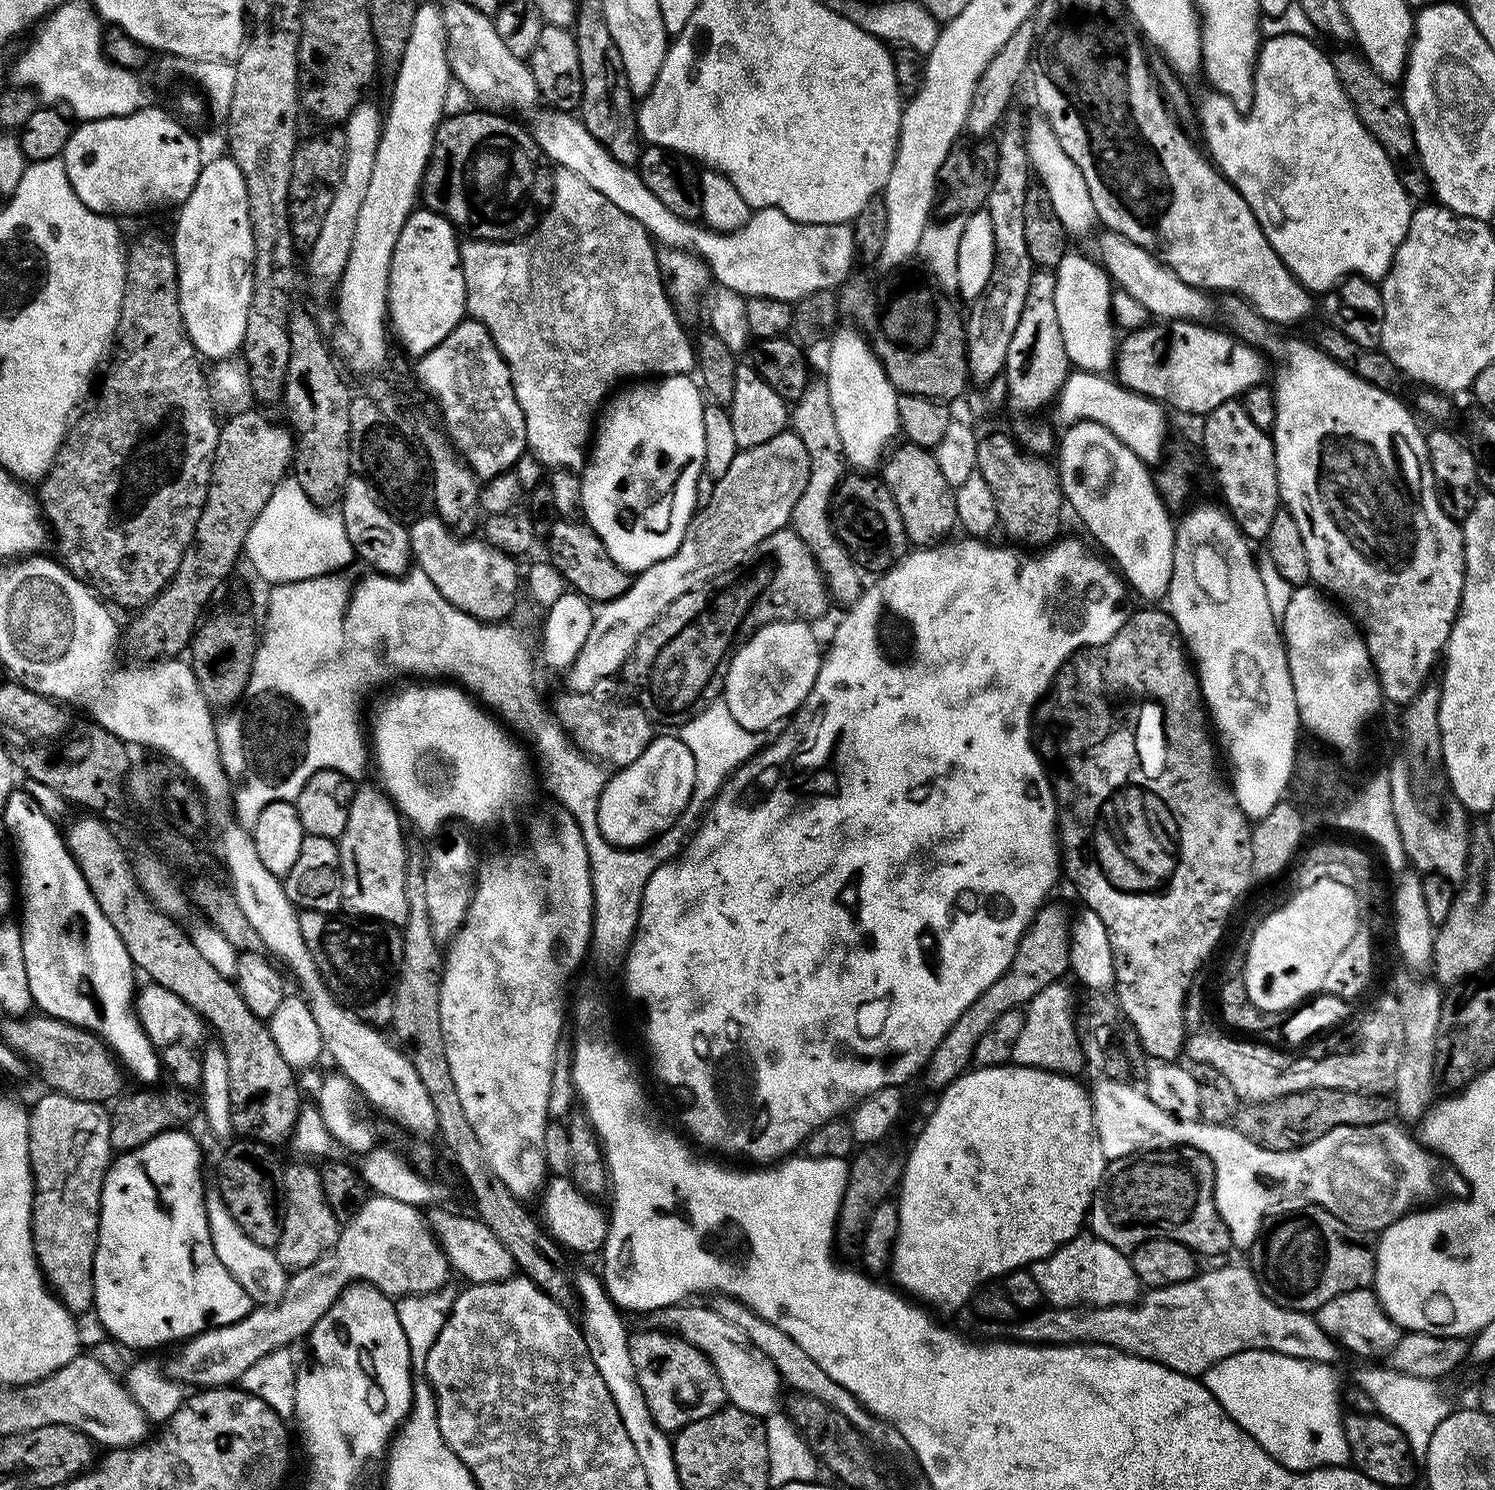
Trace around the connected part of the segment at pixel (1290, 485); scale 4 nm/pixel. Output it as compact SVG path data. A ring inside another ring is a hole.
M1228 294L1221 300L1224 301L1218 304L1218 308L1219 311L1221 308L1232 319L1231 331L1244 343L1251 344L1253 348L1263 353L1265 357L1273 356L1277 366L1280 367L1276 372L1276 384L1274 383L1276 413L1270 433L1276 455L1276 477L1283 507L1290 514L1294 514L1294 522L1298 522L1298 531L1302 533L1302 542L1306 546L1306 558L1310 558L1311 583L1327 593L1329 597L1339 601L1346 609L1347 615L1351 616L1362 629L1383 699L1397 706L1409 704L1423 690L1425 684L1429 683L1431 676L1428 675L1431 674L1436 659L1439 661L1445 651L1451 628L1460 612L1460 599L1464 589L1464 534L1461 525L1451 520L1439 505L1432 464L1428 460L1425 433L1420 432L1419 426L1416 425L1417 417L1413 409L1409 405L1408 409L1398 397L1392 396L1396 394L1389 389L1374 386L1350 371L1349 368L1343 368L1337 360L1330 358L1324 351L1317 348L1315 343L1308 341L1307 344L1304 340L1283 340L1282 337L1275 336L1272 333L1275 331L1268 321L1262 319L1242 297Z

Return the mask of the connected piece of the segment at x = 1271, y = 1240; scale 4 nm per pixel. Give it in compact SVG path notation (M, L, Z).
M1300 1206L1293 1216L1279 1216L1265 1223L1250 1249L1250 1267L1266 1298L1283 1308L1315 1314L1335 1295L1373 1287L1376 1250L1357 1229L1315 1206Z

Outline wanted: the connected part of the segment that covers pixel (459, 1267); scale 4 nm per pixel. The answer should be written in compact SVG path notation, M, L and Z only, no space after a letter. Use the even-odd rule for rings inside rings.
M436 1206L427 1213L426 1219L436 1235L436 1240L448 1256L453 1273L465 1276L468 1284L493 1284L499 1280L508 1280L517 1271L514 1258L510 1258L510 1250L502 1246L498 1234L490 1230L484 1221L475 1215L459 1216L456 1212L447 1212L444 1206Z

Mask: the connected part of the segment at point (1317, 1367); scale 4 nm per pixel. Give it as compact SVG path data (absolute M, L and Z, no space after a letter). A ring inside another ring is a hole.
M1250 1350L1215 1364L1206 1373L1210 1394L1270 1458L1291 1472L1339 1468L1349 1463L1342 1419L1342 1385L1326 1364L1290 1358L1286 1354Z

